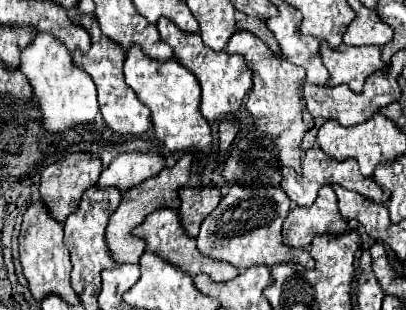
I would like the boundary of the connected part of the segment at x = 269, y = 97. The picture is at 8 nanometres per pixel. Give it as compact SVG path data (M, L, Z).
M239 31L229 39L227 53L241 55L253 71L253 89L245 103L245 109L253 117L253 127L245 137L231 145L223 163L223 179L229 183L279 187L281 167L301 167L299 147L305 133L305 123L301 117L303 101L299 95L299 85L305 79L305 71L303 67L273 55L271 49L259 41L259 37L247 31Z

